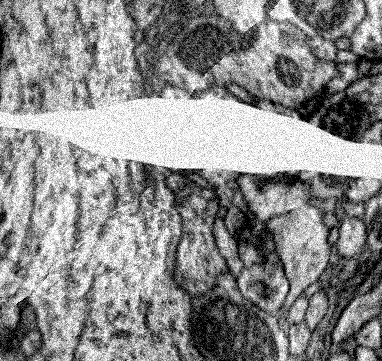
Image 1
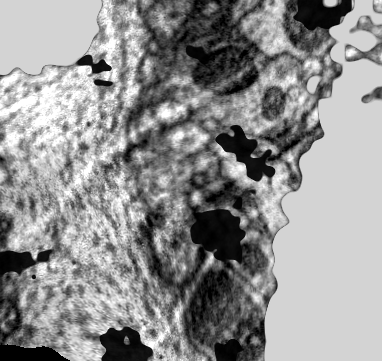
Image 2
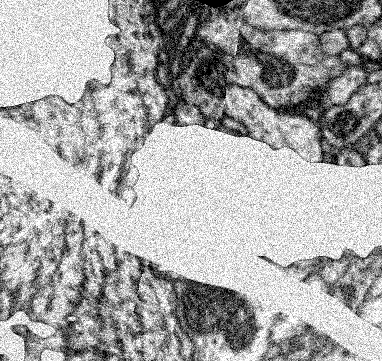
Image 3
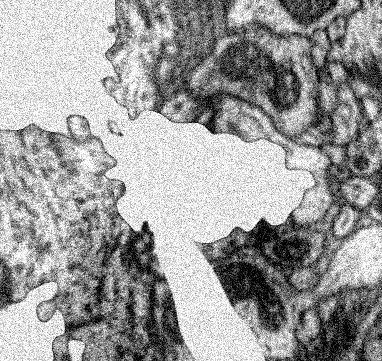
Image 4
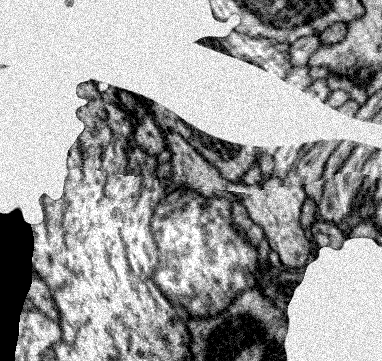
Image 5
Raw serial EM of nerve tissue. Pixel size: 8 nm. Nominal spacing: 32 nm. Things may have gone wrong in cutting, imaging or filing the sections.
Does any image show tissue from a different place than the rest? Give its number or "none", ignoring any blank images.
none

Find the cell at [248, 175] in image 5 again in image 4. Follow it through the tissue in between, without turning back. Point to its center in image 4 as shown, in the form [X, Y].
[313, 137]

